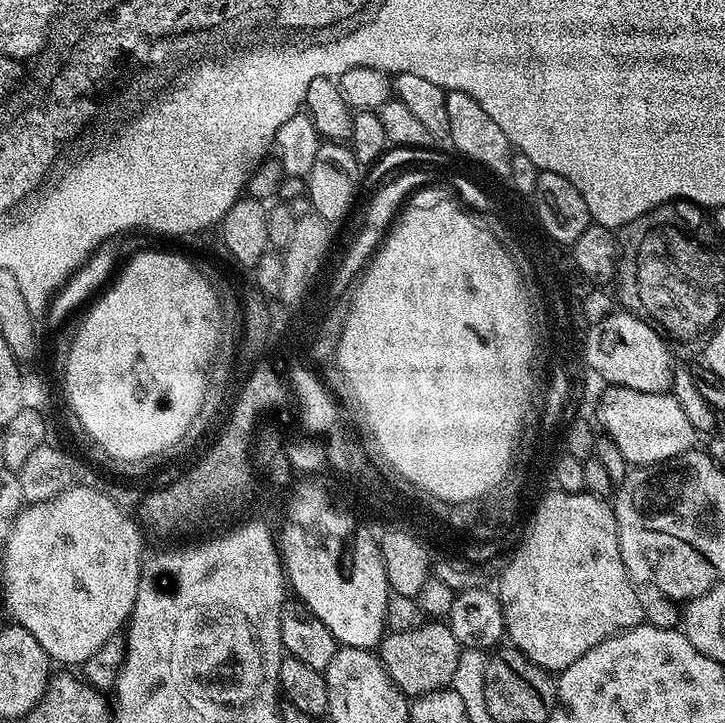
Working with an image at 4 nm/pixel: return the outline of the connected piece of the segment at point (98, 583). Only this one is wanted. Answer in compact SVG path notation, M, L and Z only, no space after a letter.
M70 486L65 492L59 492L49 500L43 500L41 504L28 504L16 518L16 523L12 526L12 533L9 534L7 542L2 545L4 552L4 604L8 607L8 612L12 615L11 619L17 624L21 624L38 642L42 642L42 650L53 661L60 664L76 664L83 666L106 642L109 638L117 635L127 625L131 615L132 607L136 601L136 591L140 581L141 557L142 557L142 532L138 527L137 521L127 516L129 514L123 507L115 504L104 493L100 493L94 488L81 486Z

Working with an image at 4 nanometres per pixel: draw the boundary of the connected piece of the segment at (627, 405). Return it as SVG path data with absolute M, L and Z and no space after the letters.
M627 384L611 385L604 396L604 429L632 466L657 464L691 449L694 429L686 410L668 392L630 392Z

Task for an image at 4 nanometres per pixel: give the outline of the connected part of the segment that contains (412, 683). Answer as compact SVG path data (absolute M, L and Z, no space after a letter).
M427 622L414 630L389 631L378 645L378 655L385 670L401 692L409 698L449 687L461 651L462 646L454 638L451 627L444 622Z

